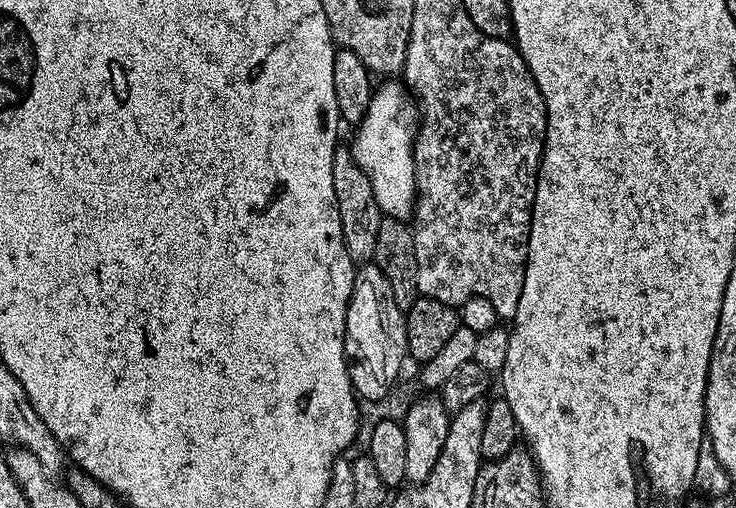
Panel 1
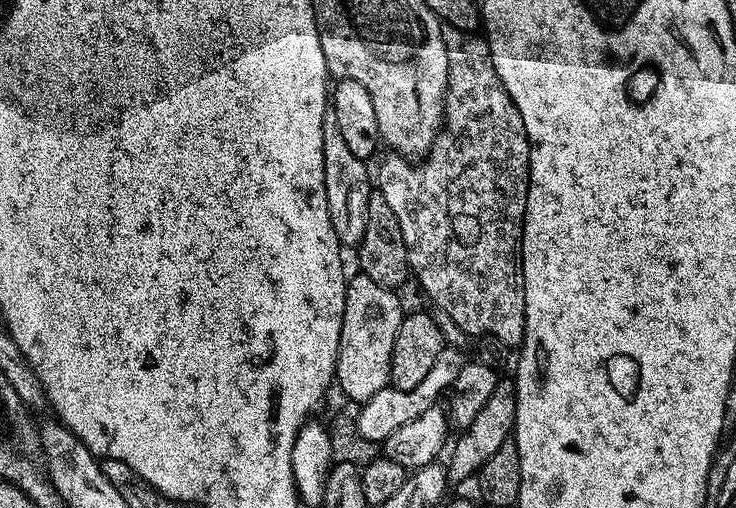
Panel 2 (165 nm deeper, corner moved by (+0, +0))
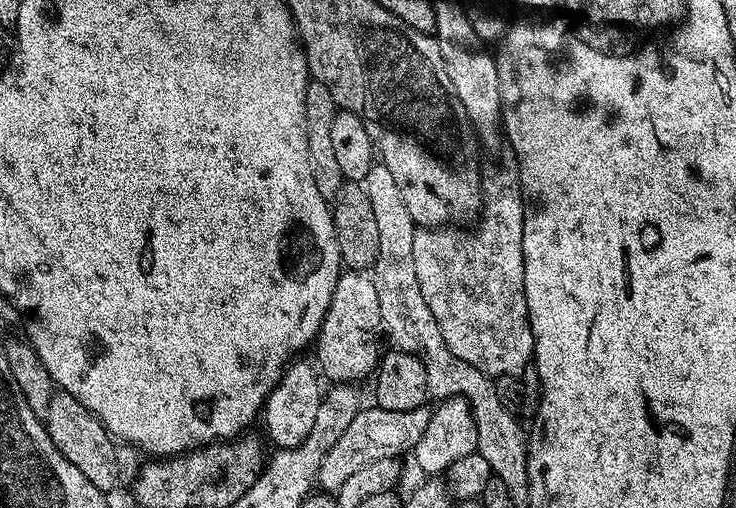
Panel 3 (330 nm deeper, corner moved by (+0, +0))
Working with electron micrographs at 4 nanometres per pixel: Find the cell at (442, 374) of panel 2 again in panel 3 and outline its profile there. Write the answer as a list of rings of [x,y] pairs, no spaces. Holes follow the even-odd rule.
[[[424,405],[410,411],[386,411],[375,406],[363,407],[342,437],[338,438],[330,453],[326,454],[319,466],[317,485],[326,492],[335,492],[355,471],[369,462],[384,457],[399,457],[414,450],[429,425],[431,409]]]

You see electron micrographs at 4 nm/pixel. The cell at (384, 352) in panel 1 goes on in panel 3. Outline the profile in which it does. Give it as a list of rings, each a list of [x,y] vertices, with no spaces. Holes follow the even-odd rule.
[[[364,270],[341,271],[334,286],[334,298],[330,298],[330,306],[314,341],[314,360],[319,371],[336,384],[355,385],[356,380],[364,380],[367,376],[369,379],[380,363],[380,336],[382,340],[378,290],[374,290],[371,275]]]

